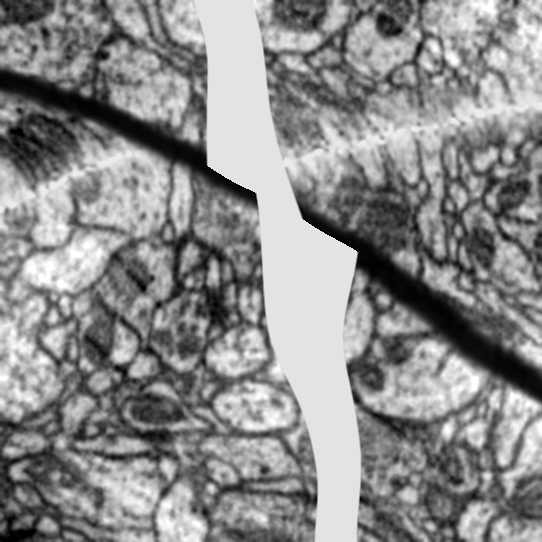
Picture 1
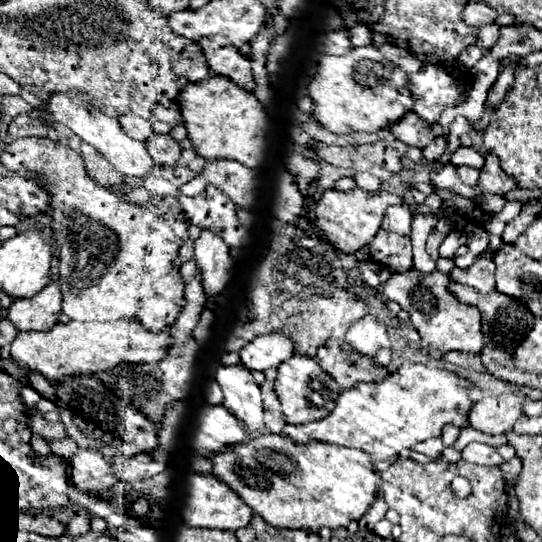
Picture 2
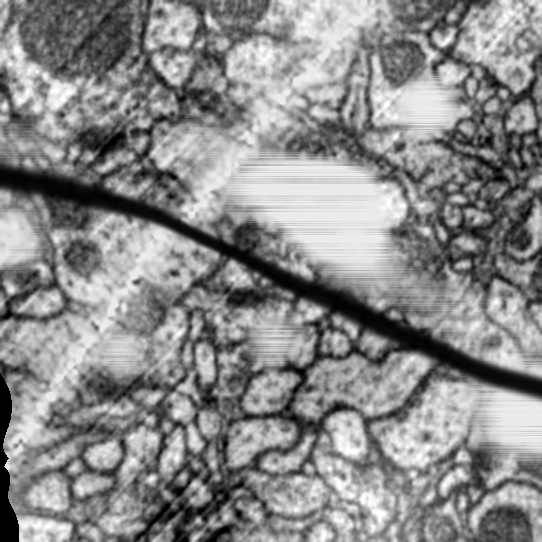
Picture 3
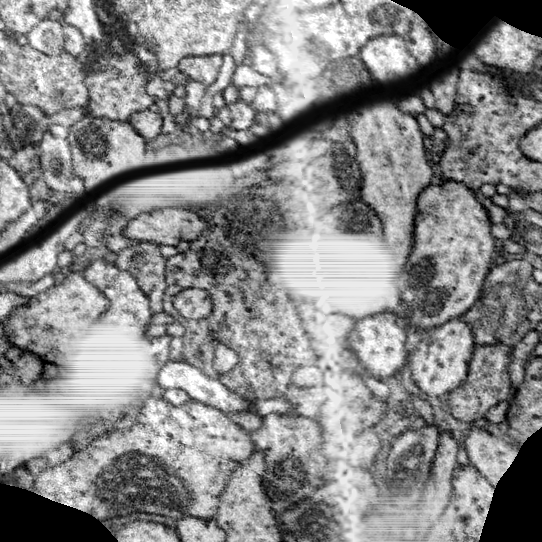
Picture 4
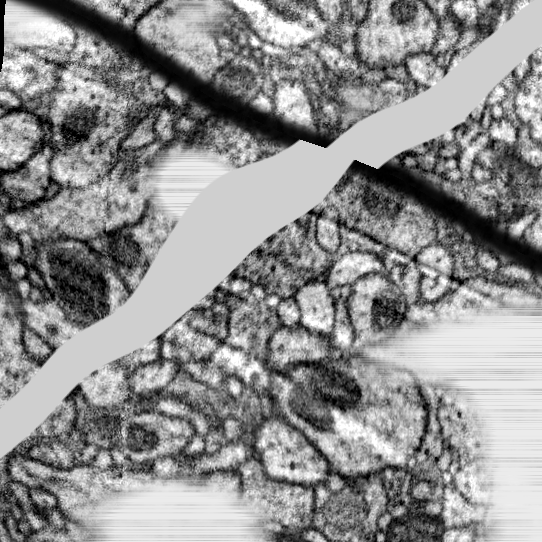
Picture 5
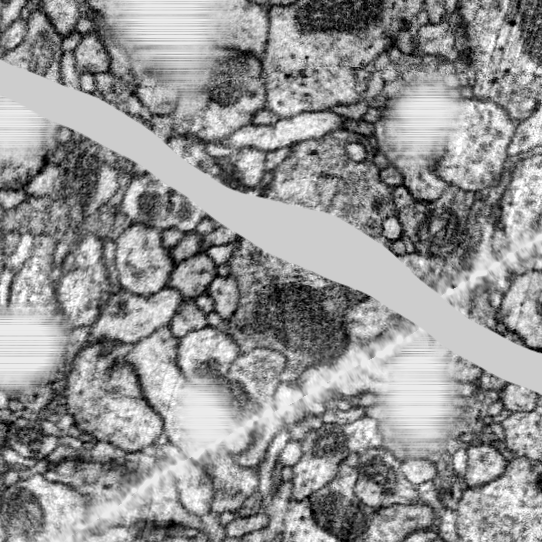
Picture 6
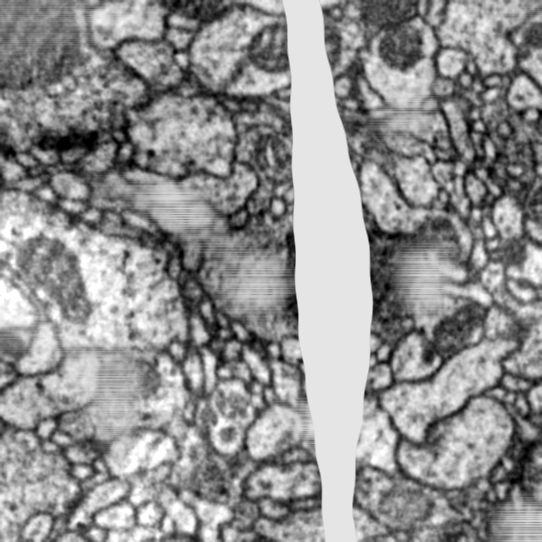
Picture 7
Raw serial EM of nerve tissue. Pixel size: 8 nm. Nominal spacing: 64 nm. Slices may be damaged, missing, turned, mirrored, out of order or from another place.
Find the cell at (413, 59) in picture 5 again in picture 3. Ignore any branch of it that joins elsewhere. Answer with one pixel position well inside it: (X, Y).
(451, 74)

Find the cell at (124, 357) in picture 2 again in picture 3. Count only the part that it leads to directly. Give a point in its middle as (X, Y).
(44, 347)

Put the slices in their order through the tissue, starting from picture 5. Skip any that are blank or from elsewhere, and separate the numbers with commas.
5, 2, 4, 1, 6, 7, 3

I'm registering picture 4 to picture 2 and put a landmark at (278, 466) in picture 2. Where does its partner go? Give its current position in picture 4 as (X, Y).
(421, 281)

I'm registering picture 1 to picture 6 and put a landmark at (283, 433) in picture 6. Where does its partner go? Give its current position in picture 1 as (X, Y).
(476, 302)

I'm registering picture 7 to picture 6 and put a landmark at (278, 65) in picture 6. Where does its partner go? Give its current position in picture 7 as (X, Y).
(124, 331)

